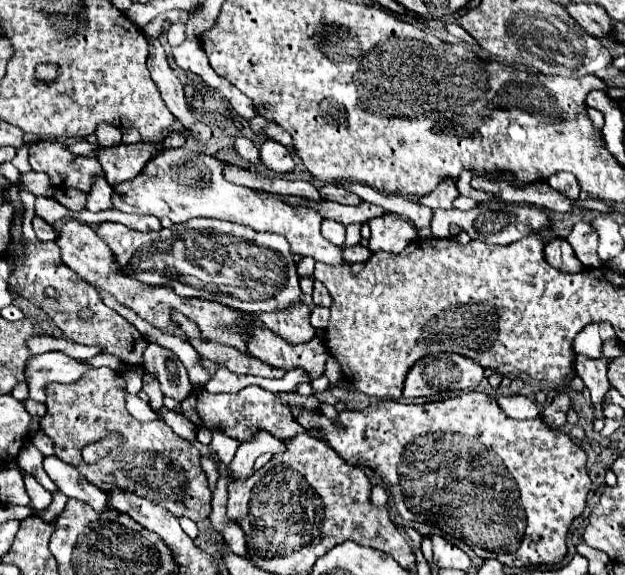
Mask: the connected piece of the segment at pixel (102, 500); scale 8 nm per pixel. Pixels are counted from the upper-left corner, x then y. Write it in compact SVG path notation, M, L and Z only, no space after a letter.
M45 457L45 471L57 485L57 489L67 497L79 499L91 505L95 511L109 509L107 495L99 487L93 487L93 483L89 483L85 477L81 477L79 471L75 471L75 467L61 463L61 459L57 457Z

